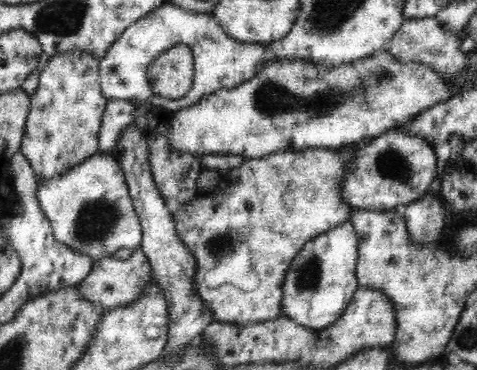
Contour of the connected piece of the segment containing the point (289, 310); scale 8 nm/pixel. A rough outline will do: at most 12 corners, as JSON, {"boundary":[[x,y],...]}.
{"boundary":[[349,221],[306,243],[285,275],[285,315],[334,325],[358,289]]}

